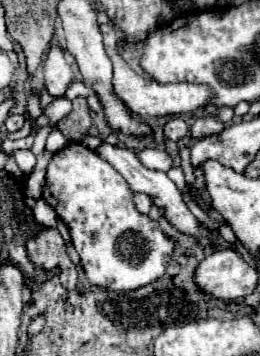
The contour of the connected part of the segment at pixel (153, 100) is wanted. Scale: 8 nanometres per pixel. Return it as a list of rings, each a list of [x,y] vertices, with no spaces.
[[[100,24],[100,32],[104,38],[104,50],[114,62],[114,92],[124,100],[124,104],[142,118],[158,118],[158,116],[170,116],[170,114],[186,114],[194,112],[198,108],[204,108],[212,100],[212,90],[206,84],[160,84],[152,78],[138,76],[120,56],[116,44],[118,44],[118,32],[112,24]]]

